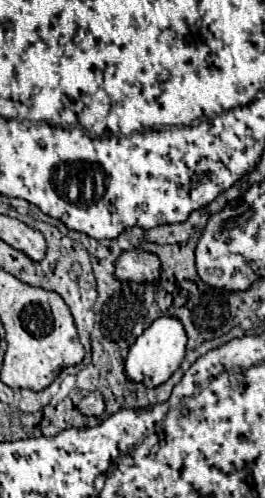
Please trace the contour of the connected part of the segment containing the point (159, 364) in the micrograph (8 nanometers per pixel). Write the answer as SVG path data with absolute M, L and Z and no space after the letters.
M160 317L156 319L130 347L130 353L126 357L126 375L130 381L142 383L146 387L158 387L166 383L172 373L180 367L186 353L186 333L178 319L174 317Z

